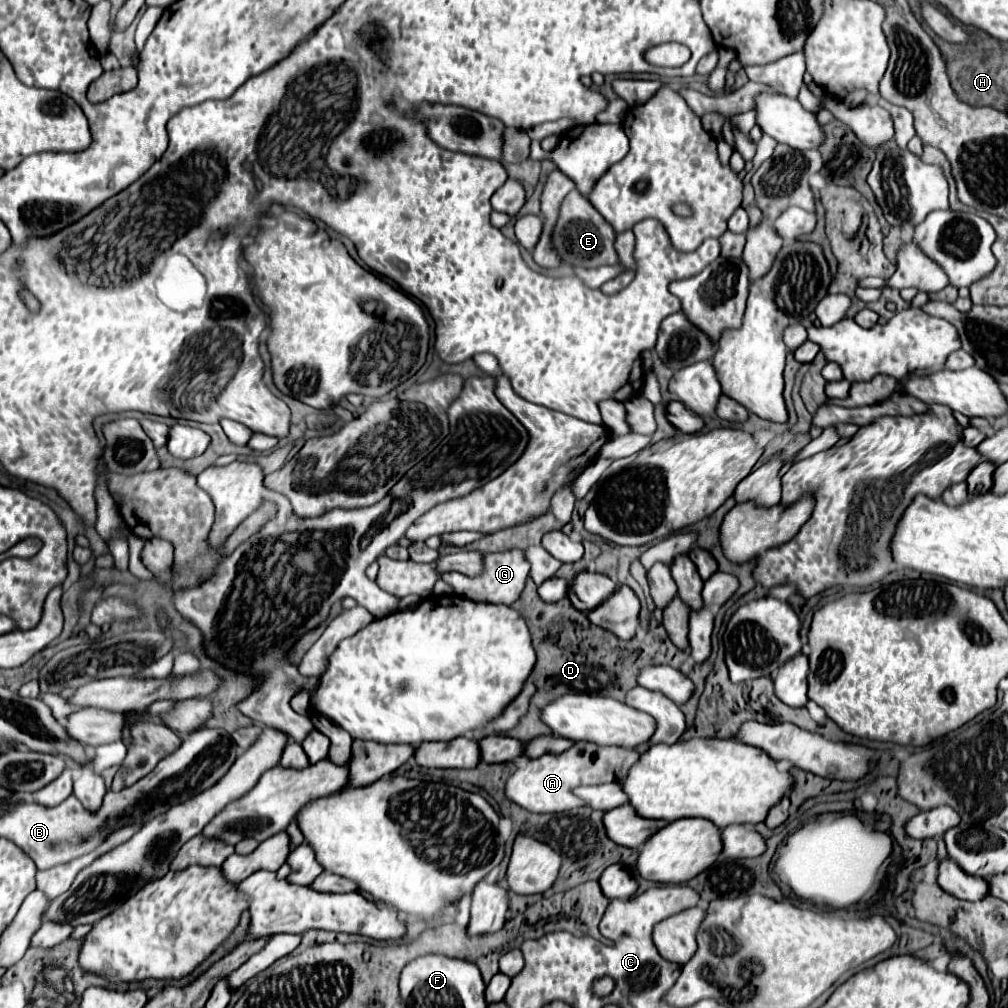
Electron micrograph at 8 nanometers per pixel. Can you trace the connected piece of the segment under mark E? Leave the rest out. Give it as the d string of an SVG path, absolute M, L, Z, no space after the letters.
M571 190L559 208L559 218L553 226L553 250L561 258L563 264L569 264L573 268L597 268L605 264L617 264L617 252L613 248L615 242L615 230L611 224L595 210L595 206L581 196L577 190Z

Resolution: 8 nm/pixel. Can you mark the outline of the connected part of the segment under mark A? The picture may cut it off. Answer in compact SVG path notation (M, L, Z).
M573 742L573 746L561 754L543 754L535 760L529 760L527 766L515 770L507 780L505 794L511 802L519 804L521 808L539 814L581 808L585 806L585 802L573 794L575 786L621 782L637 760L639 760L637 750L617 746L597 746L593 742Z

